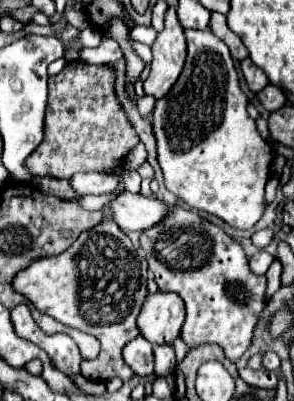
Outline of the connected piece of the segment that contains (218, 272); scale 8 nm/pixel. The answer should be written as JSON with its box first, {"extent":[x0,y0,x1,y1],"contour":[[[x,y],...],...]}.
{"extent":[140,205,266,361],"contour":[[[166,205],[166,209],[168,213],[160,223],[140,233],[140,247],[146,253],[148,267],[154,271],[160,291],[174,291],[186,303],[186,321],[180,337],[188,345],[188,351],[200,345],[214,343],[224,349],[224,355],[230,361],[236,361],[250,345],[254,325],[264,309],[266,277],[252,273],[252,269],[248,267],[248,259],[244,255],[244,249],[238,245],[238,241],[226,235],[218,225],[202,219],[196,211],[184,209],[180,205]]]}

